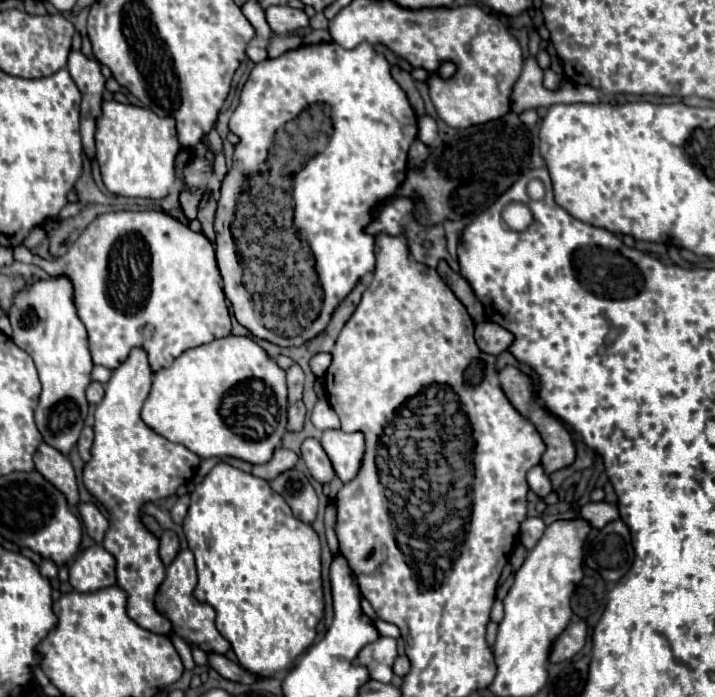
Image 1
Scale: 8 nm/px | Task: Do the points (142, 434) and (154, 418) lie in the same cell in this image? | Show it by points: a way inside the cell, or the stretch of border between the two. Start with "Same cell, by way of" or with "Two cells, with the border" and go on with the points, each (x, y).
Two cells, with the border (153, 379), (151, 393), (145, 400), (141, 410), (141, 418), (157, 434), (161, 434), (161, 436), (164, 436), (171, 442), (183, 444), (183, 446)

